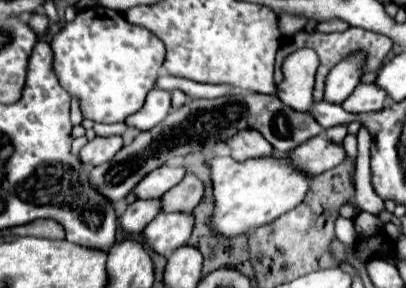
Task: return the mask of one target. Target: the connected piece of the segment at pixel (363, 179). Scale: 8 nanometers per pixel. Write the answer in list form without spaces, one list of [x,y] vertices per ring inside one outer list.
[[[364,127],[358,133],[358,155],[355,171],[355,202],[361,211],[378,215],[385,209],[384,201],[377,196],[371,183],[370,147],[372,137]]]

